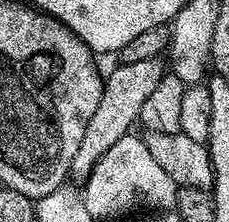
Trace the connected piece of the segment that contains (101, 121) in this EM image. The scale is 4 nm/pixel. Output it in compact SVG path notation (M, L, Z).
M157 56L144 58L142 62L116 63L114 67L111 73L106 73L101 102L97 102L97 111L93 113L93 118L89 118L89 126L85 126L81 146L77 146L77 154L73 154L69 173L72 181L86 182L89 174L93 174L93 166L101 162L105 150L109 150L109 146L116 142L121 142L121 138L134 129L131 127L139 124L141 106L149 99L149 94L161 83L165 74L164 61Z

